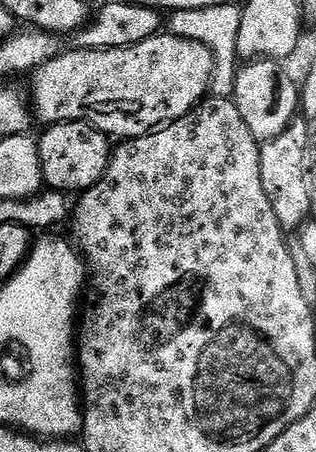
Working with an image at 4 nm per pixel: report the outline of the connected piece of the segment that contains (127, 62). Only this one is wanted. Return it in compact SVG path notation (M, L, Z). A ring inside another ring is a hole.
M170 31L160 32L158 37L145 39L145 43L130 45L124 49L73 49L68 48L58 57L49 59L40 69L34 70L35 86L30 100L33 113L43 120L44 126L59 125L63 121L84 121L100 129L111 139L134 139L181 119L208 96L211 78L215 75L215 56L205 43L175 37Z

